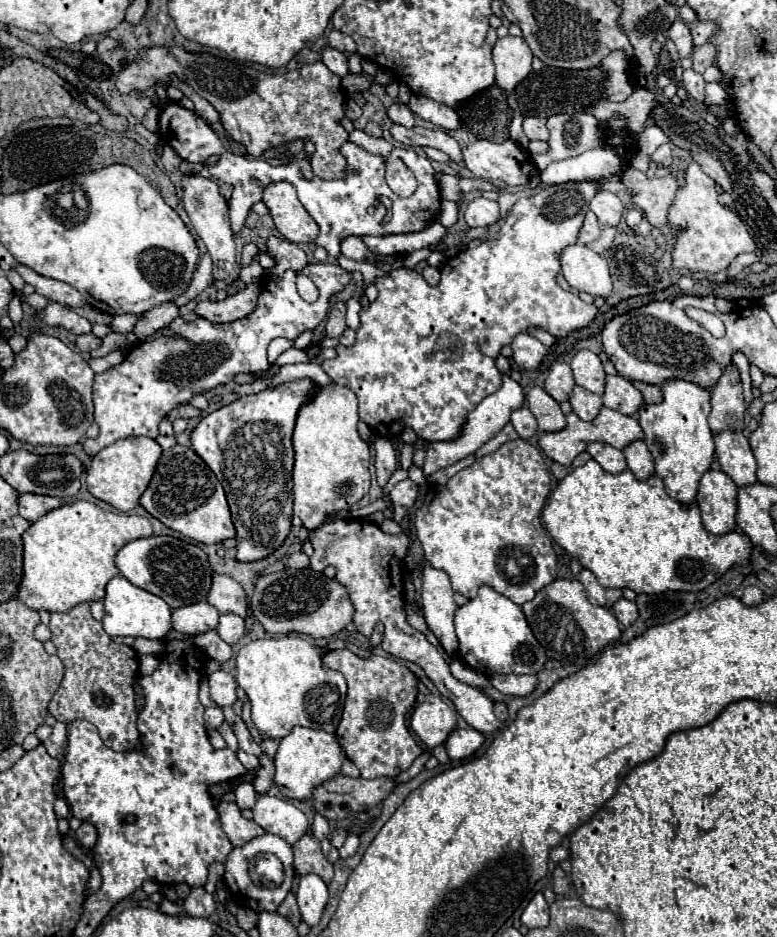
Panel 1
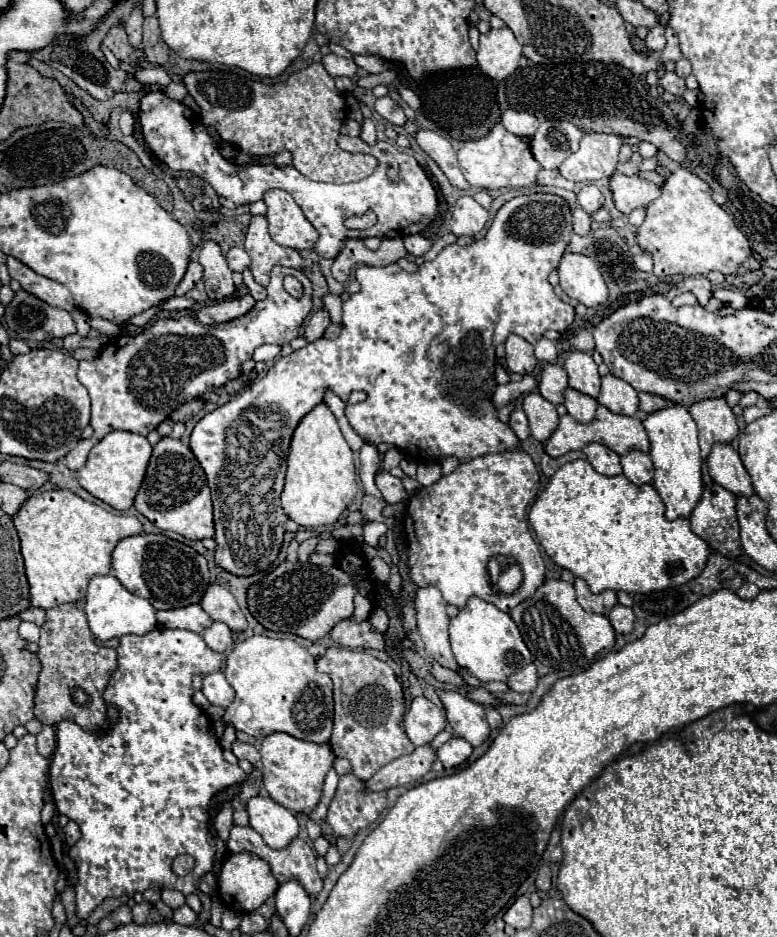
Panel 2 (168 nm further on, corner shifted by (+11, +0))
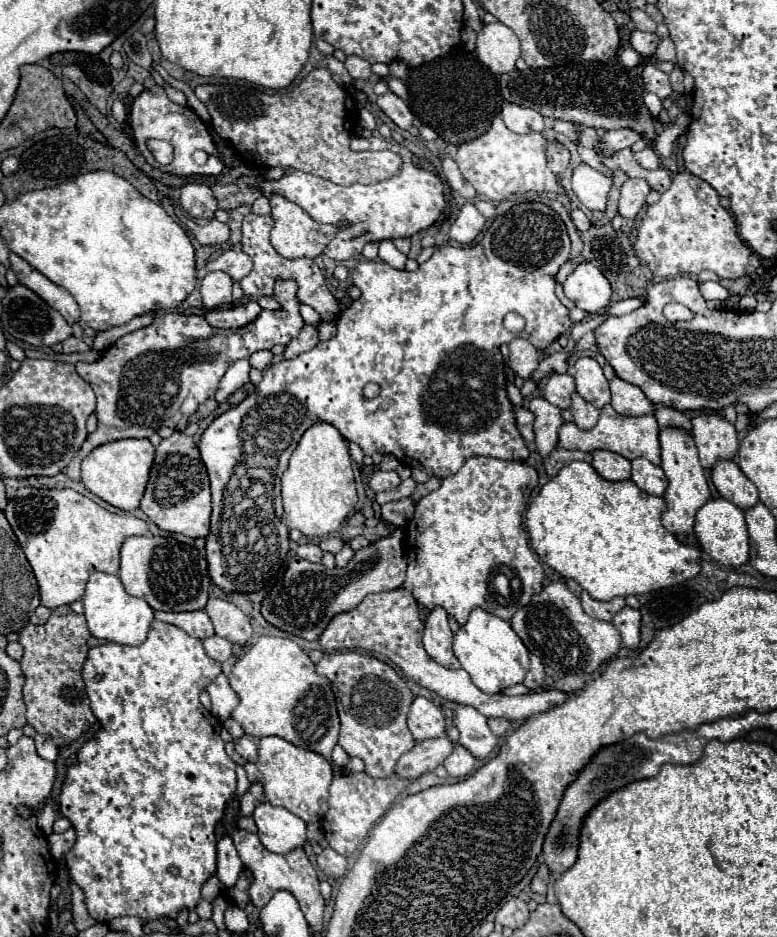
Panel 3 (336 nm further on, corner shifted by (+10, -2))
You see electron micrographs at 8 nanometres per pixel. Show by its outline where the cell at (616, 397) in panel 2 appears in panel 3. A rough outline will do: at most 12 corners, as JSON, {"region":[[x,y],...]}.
{"region":[[613,377],[611,407],[635,417],[651,411],[651,401],[637,385]]}

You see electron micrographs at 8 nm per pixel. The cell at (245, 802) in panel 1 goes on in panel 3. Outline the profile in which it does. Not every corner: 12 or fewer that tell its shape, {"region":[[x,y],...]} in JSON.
{"region":[[229,835],[217,841],[217,877],[233,887],[243,865]]}

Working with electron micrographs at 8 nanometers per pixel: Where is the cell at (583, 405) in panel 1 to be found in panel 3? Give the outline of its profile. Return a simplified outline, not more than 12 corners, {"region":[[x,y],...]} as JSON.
{"region":[[579,393],[571,397],[571,413],[581,429],[595,427],[599,409]]}

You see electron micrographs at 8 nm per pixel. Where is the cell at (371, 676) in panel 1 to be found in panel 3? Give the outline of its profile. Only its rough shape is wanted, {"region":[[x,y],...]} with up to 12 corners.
{"region":[[327,651],[338,744],[369,777],[415,745],[413,703],[391,665]]}

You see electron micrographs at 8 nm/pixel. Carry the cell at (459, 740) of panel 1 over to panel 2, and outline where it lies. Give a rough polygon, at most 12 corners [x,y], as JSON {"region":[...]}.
{"region":[[452,737],[438,749],[444,769],[456,769],[472,755],[472,745]]}

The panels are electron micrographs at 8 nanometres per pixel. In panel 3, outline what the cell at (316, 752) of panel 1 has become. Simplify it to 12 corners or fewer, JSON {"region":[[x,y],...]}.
{"region":[[263,737],[265,799],[305,823],[325,815],[331,763]]}

